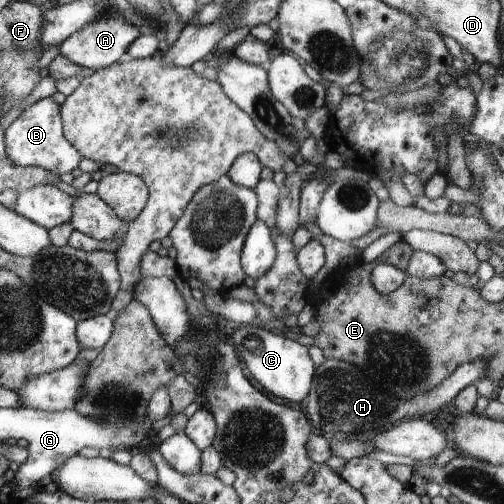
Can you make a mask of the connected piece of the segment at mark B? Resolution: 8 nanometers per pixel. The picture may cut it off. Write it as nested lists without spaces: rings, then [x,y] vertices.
[[[51,96],[38,99],[26,107],[20,116],[5,130],[6,152],[14,164],[23,167],[40,167],[58,173],[59,176],[72,172],[78,167],[83,156],[80,151],[66,140],[61,119],[61,105]]]

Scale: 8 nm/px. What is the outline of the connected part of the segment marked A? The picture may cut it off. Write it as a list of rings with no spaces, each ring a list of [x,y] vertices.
[[[110,13],[105,20],[96,19],[94,22],[85,24],[85,27],[79,31],[73,32],[58,45],[58,50],[60,55],[65,56],[70,62],[97,70],[115,64],[140,35],[142,34],[139,26],[125,21],[118,13]]]

